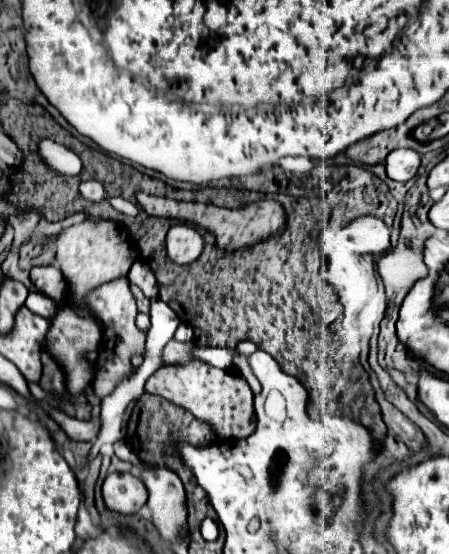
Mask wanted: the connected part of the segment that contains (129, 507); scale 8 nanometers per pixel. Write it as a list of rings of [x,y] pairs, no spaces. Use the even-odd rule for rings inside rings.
[[[108,474],[102,494],[106,506],[122,514],[136,514],[148,500],[144,482],[134,474]]]

